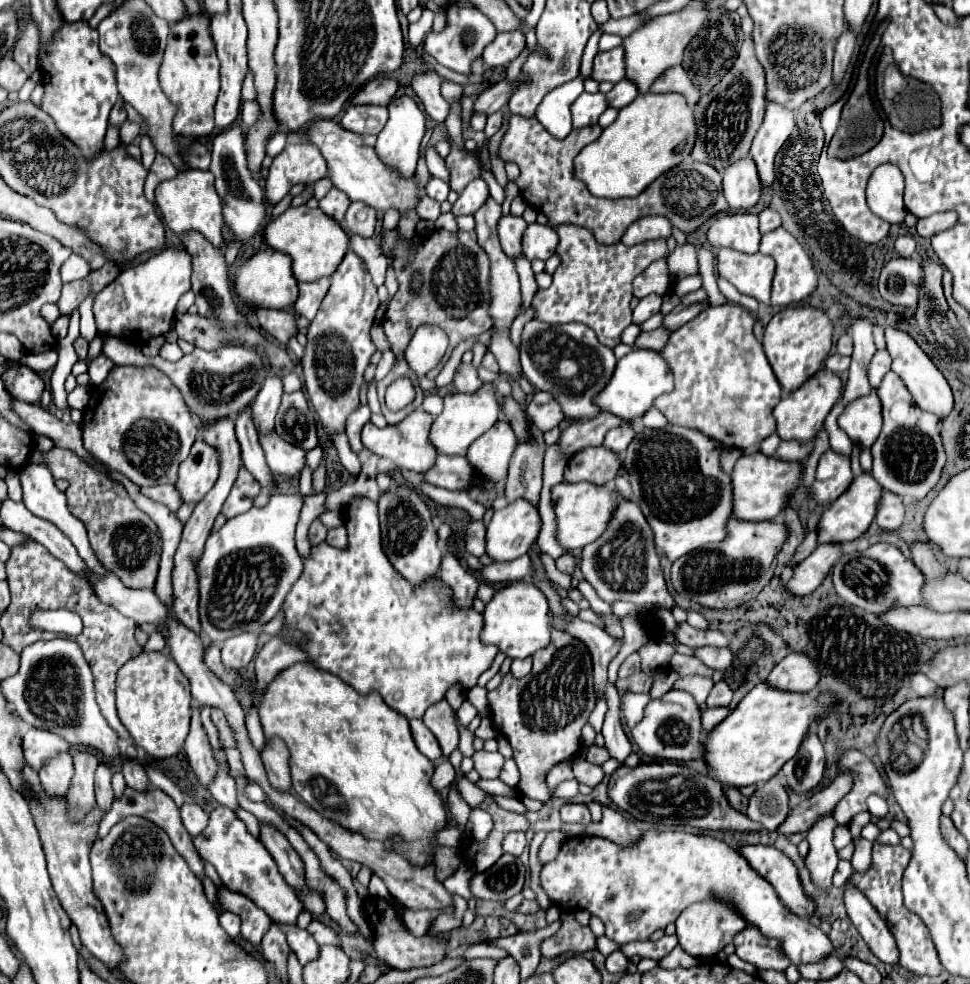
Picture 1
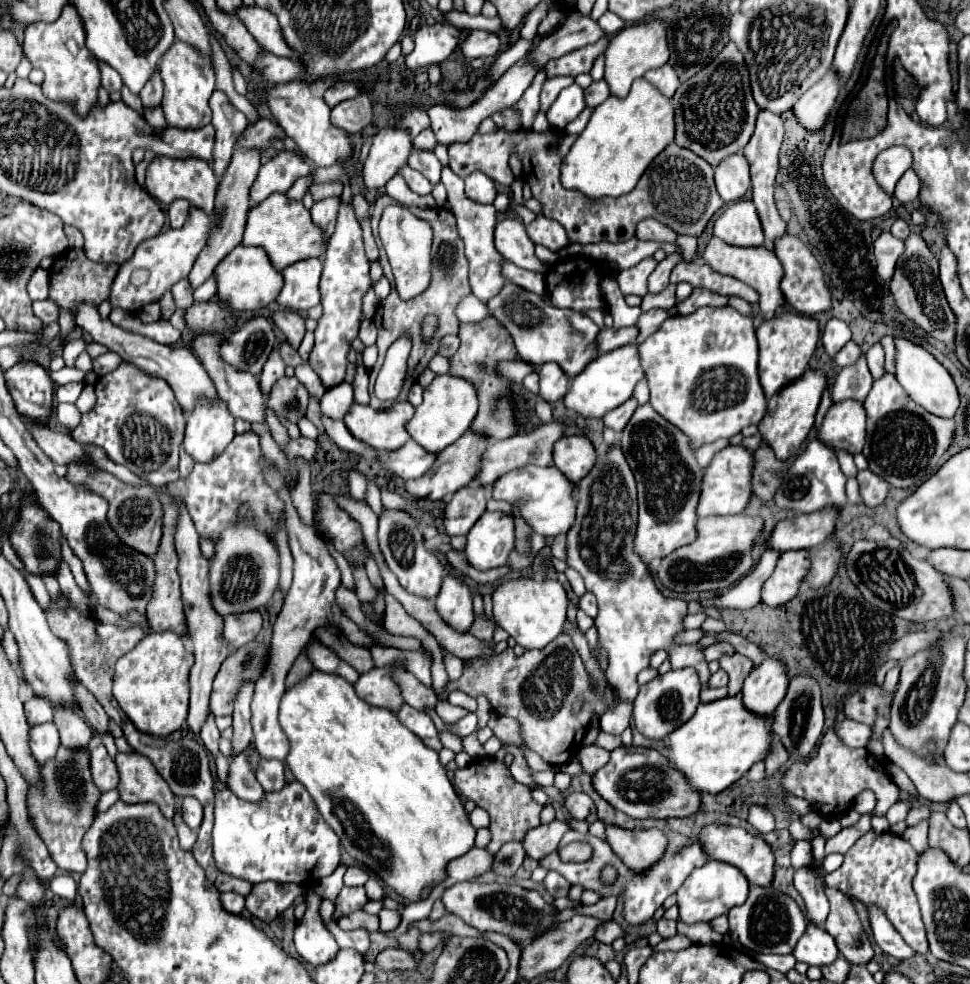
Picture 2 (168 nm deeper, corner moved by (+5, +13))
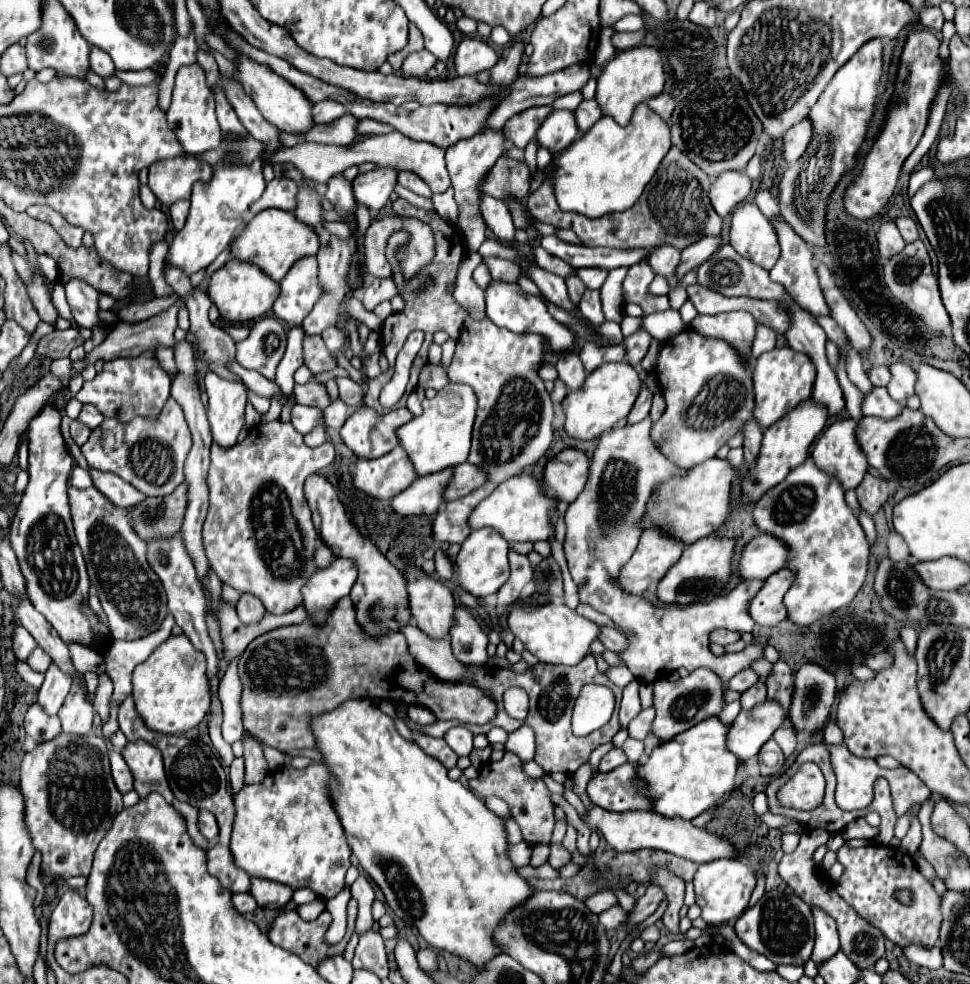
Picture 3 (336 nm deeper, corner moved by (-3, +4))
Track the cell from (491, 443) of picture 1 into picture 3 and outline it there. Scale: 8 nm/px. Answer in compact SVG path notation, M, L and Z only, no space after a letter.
M448 468L446 472L436 472L434 476L422 476L410 488L392 498L392 510L402 516L438 512L438 508L446 502L442 492L446 490L450 476L454 476L454 468Z

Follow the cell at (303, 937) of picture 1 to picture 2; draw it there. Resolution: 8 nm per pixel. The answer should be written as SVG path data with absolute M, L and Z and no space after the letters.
M308 889L304 894L306 903L306 915L300 919L294 931L294 945L298 955L310 963L312 967L326 965L332 961L340 947L334 939L334 935L326 929L318 907L320 907L320 895L314 889Z

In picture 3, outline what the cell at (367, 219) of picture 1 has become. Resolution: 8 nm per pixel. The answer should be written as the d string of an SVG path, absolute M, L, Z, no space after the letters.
M388 216L388 218L372 220L370 228L366 230L364 264L366 264L366 272L372 278L390 278L392 276L392 268L386 262L386 256L384 256L384 246L386 246L388 236L394 230L400 230L400 228L402 228L402 218Z

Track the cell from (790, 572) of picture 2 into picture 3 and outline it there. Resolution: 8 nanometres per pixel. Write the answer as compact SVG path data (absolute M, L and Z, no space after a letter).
M786 568L778 570L766 580L764 588L750 602L750 616L756 624L776 626L786 618L786 608L782 608L782 596L786 590L790 590L790 584L794 584L794 576L790 576Z

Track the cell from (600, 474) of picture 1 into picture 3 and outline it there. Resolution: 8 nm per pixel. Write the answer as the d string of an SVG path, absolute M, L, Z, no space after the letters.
M564 448L544 466L544 486L560 502L574 502L588 480L590 460L582 450Z

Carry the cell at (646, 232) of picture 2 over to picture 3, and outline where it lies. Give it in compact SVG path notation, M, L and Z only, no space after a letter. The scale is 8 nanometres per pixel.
M662 244L662 246L656 246L654 252L650 254L650 260L648 264L652 266L652 270L656 274L662 274L666 276L670 288L676 288L676 278L674 278L674 270L676 270L676 264L680 260L680 250L670 246L670 244Z

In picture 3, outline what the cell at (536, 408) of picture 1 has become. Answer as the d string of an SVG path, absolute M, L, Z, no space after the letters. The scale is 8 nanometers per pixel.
M568 352L560 356L556 370L558 370L558 380L564 382L568 392L576 392L578 388L582 388L582 382L586 380L586 372L576 352Z

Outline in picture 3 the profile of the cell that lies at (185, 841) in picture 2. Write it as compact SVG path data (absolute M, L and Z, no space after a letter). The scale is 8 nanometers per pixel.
M174 800L174 808L176 812L186 820L186 828L188 828L188 834L190 838L194 840L194 844L202 850L208 848L208 842L204 840L204 836L198 832L198 808L186 804L186 802L180 802L180 800Z

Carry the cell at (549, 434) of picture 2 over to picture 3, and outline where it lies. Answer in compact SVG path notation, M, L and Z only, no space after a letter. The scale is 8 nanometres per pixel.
M470 462L458 464L458 468L454 470L454 478L450 480L444 496L446 496L448 502L462 498L462 496L474 492L476 488L480 488L486 480L488 480L488 474L486 474L484 468L470 464Z

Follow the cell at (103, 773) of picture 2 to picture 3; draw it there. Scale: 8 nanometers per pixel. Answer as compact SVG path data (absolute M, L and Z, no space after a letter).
M110 750L110 766L112 766L112 778L114 778L114 784L116 788L126 794L132 790L132 774L130 774L130 768L126 766L124 758L120 752L116 750Z

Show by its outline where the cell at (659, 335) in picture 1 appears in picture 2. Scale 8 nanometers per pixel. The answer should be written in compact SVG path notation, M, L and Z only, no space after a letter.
M624 327L624 329L602 329L598 333L598 343L596 349L598 353L608 353L612 349L624 347L634 343L636 339L636 327Z

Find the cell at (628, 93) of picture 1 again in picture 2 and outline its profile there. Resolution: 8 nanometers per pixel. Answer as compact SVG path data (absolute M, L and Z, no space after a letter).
M596 81L592 83L588 89L584 89L584 101L586 101L586 107L598 107L602 101L606 101L610 97L610 91L608 91L608 85L606 81Z

